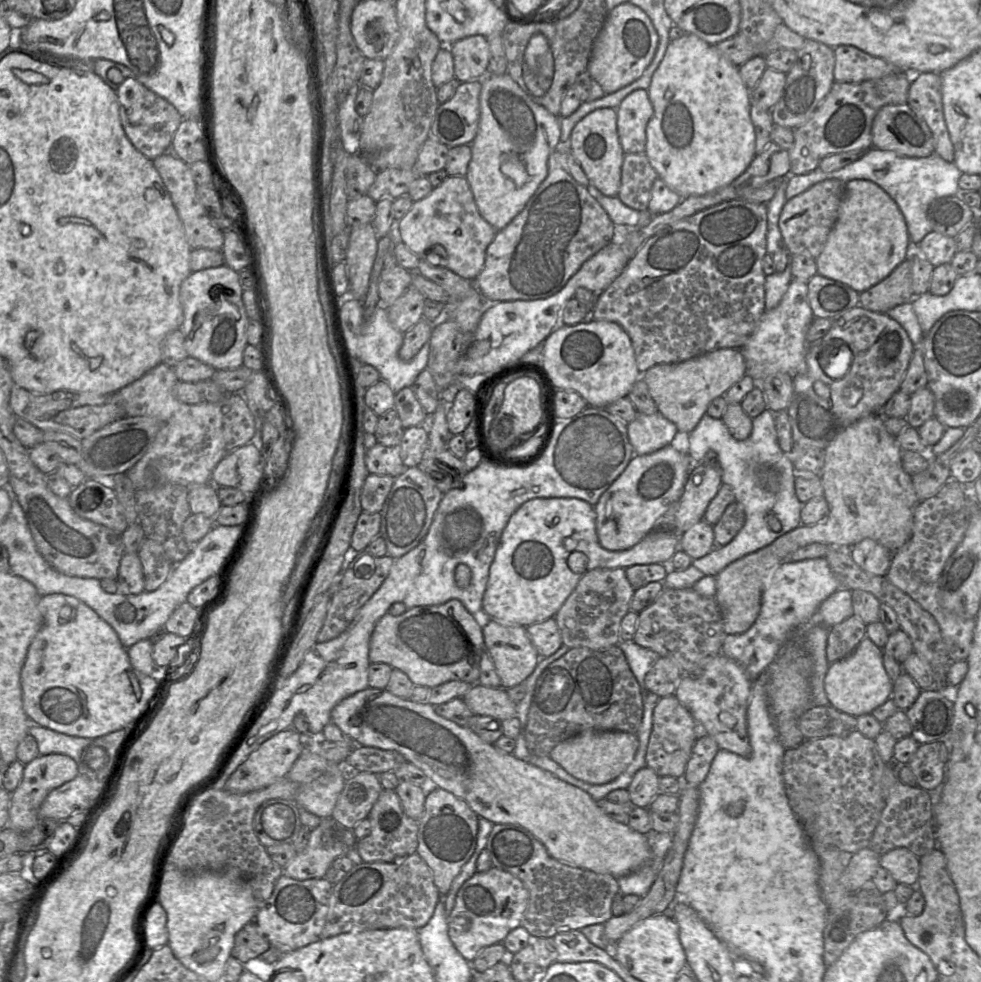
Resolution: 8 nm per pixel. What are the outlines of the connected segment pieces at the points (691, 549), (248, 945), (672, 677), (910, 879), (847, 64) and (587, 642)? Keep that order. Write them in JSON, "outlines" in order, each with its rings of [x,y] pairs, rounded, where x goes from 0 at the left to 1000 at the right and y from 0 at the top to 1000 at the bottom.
{"outlines":[[[[718,529],[692,545],[692,559],[706,570],[721,565],[728,558],[727,536]]],[[[256,938],[240,952],[235,974],[250,982],[271,969],[275,963],[262,940]]],[[[673,669],[657,688],[656,696],[662,705],[676,711],[688,707],[690,695],[693,690],[690,675],[683,670]]],[[[916,863],[899,870],[897,881],[908,889],[914,899],[934,903],[938,888],[938,875],[927,865]]],[[[869,46],[851,48],[850,58],[850,82],[852,84],[875,85],[922,73],[910,64],[889,57]]],[[[608,578],[598,582],[566,626],[573,657],[602,662],[630,657],[633,653],[632,634],[642,622],[646,602],[636,578]]]]}

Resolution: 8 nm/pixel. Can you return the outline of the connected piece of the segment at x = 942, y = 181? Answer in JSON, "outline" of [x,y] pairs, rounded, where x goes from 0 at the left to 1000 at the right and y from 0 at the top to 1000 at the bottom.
{"outline":[[[885,152],[878,161],[858,172],[842,176],[842,182],[853,182],[863,186],[870,182],[886,183],[896,188],[913,206],[923,222],[928,245],[936,249],[951,235],[945,215],[956,202],[979,199],[978,183],[981,175],[971,166],[963,164],[956,157],[945,160],[924,160],[911,154]]]}

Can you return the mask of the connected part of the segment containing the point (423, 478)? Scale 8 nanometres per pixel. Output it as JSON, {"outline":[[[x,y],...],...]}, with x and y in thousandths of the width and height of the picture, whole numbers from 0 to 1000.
{"outline":[[[426,476],[414,479],[402,488],[387,523],[387,544],[393,553],[394,565],[406,569],[423,558],[435,545],[452,502],[442,490]]]}

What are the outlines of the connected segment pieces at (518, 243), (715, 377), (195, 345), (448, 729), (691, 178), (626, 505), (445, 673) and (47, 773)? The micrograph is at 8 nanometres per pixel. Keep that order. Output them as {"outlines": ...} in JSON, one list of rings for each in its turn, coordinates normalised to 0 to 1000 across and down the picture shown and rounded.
{"outlines":[[[[572,150],[561,157],[559,178],[534,213],[516,231],[507,235],[495,255],[493,272],[482,288],[498,309],[556,304],[573,295],[592,271],[623,247],[625,241],[626,227],[600,195],[581,178],[576,150]]],[[[735,354],[706,366],[686,371],[671,371],[655,380],[662,400],[671,420],[687,431],[694,444],[700,444],[720,422],[723,411],[760,382],[760,371],[755,356]]],[[[229,268],[222,272],[195,276],[187,285],[182,303],[188,326],[181,336],[188,343],[188,352],[193,364],[200,365],[219,377],[236,377],[248,373],[248,358],[253,350],[251,343],[253,322],[248,310],[247,297],[243,277]]],[[[374,700],[347,714],[337,724],[337,735],[345,739],[352,747],[356,748],[361,754],[362,759],[400,764],[408,767],[415,776],[423,779],[433,787],[437,792],[437,799],[439,801],[448,801],[473,815],[487,832],[494,833],[504,839],[524,839],[536,843],[555,860],[562,873],[575,880],[601,886],[611,890],[622,890],[630,895],[631,893],[650,886],[664,876],[664,865],[659,849],[646,846],[639,839],[631,838],[621,833],[609,820],[609,817],[591,802],[570,793],[560,785],[526,772],[522,767],[517,768],[516,766],[511,766],[504,758],[492,755],[479,741],[467,738],[446,728],[442,719],[437,716],[420,715],[416,712],[403,709],[393,702]]],[[[707,35],[682,43],[675,62],[660,91],[666,117],[659,128],[657,157],[680,189],[695,202],[715,200],[744,187],[771,159],[770,130],[765,120],[766,92],[757,84],[752,68]]],[[[691,452],[664,462],[646,463],[606,515],[612,555],[621,561],[639,560],[666,541],[671,527],[693,509],[705,474],[699,459]]],[[[460,610],[449,616],[423,617],[406,627],[398,624],[390,626],[377,650],[376,672],[377,675],[389,674],[408,681],[422,698],[441,701],[463,692],[487,696],[493,662],[492,640],[467,610]]],[[[66,768],[41,769],[27,778],[19,800],[11,808],[9,842],[21,847],[34,844],[41,835],[40,823],[49,809],[80,789],[78,777]]]]}

